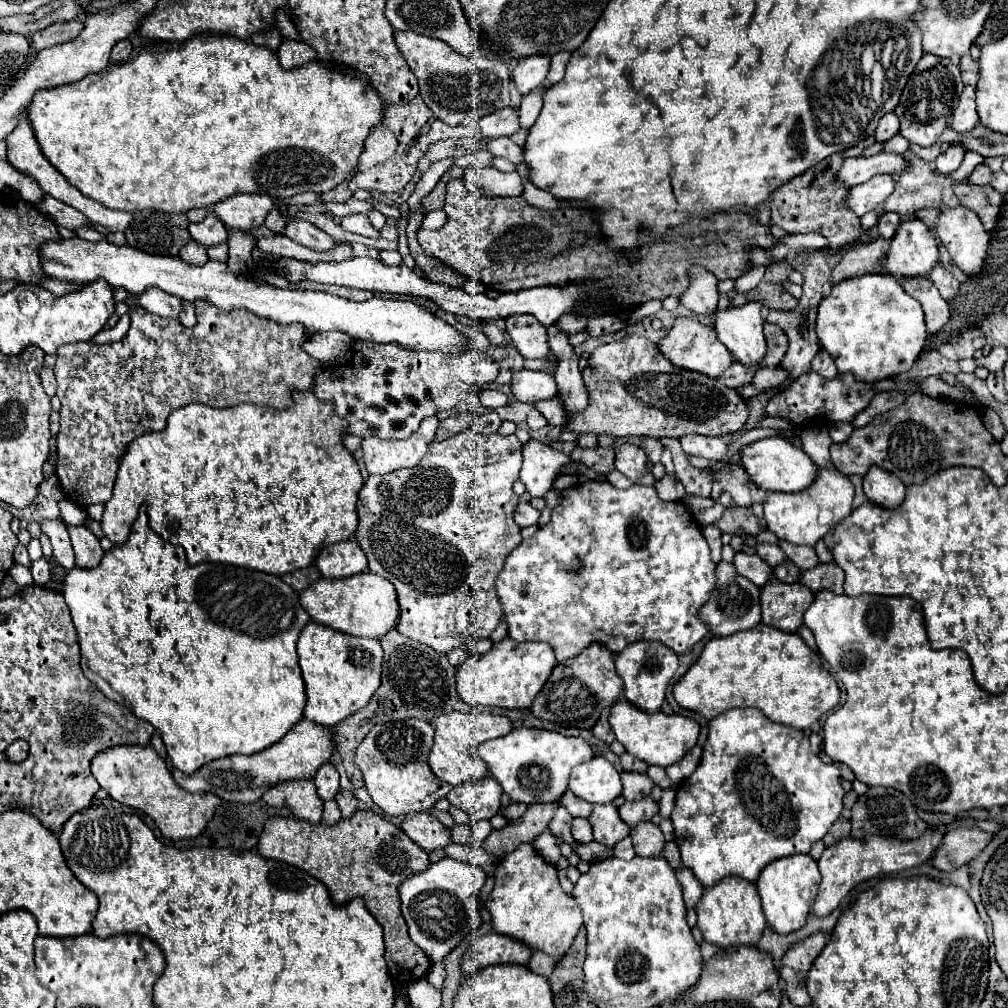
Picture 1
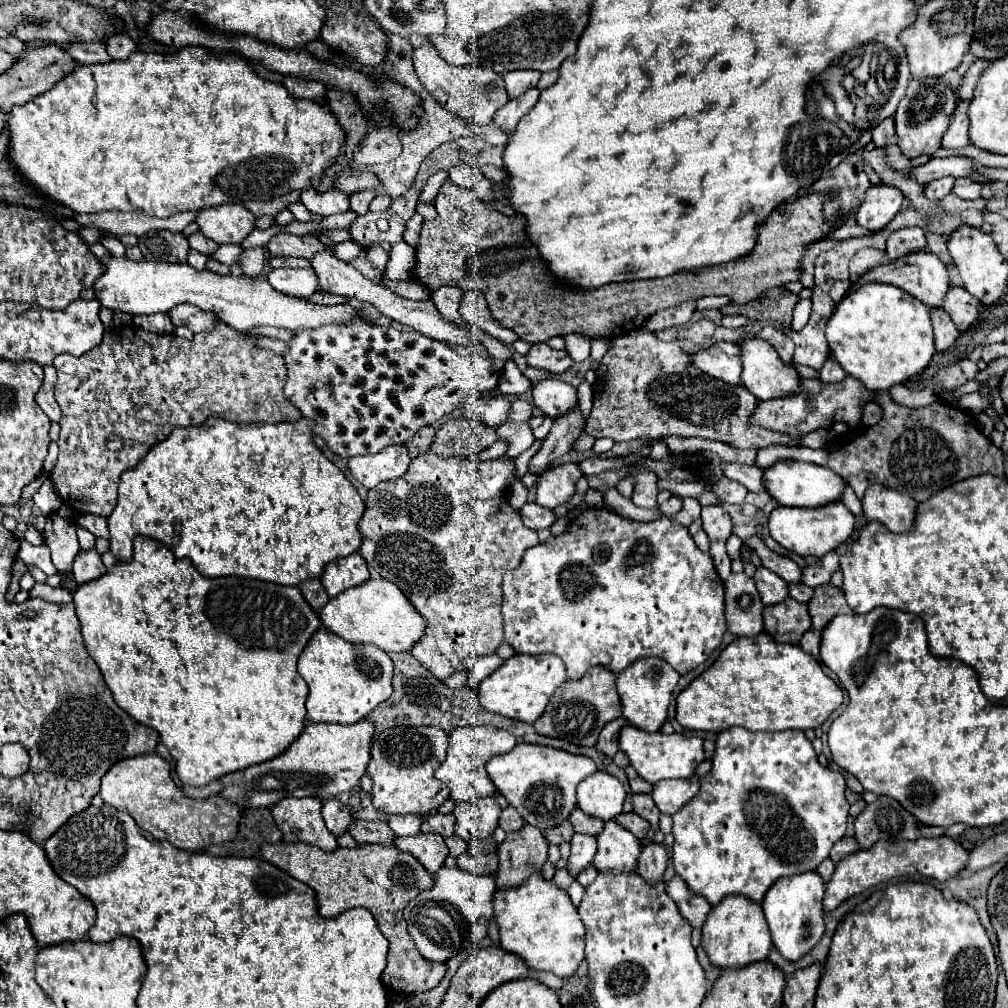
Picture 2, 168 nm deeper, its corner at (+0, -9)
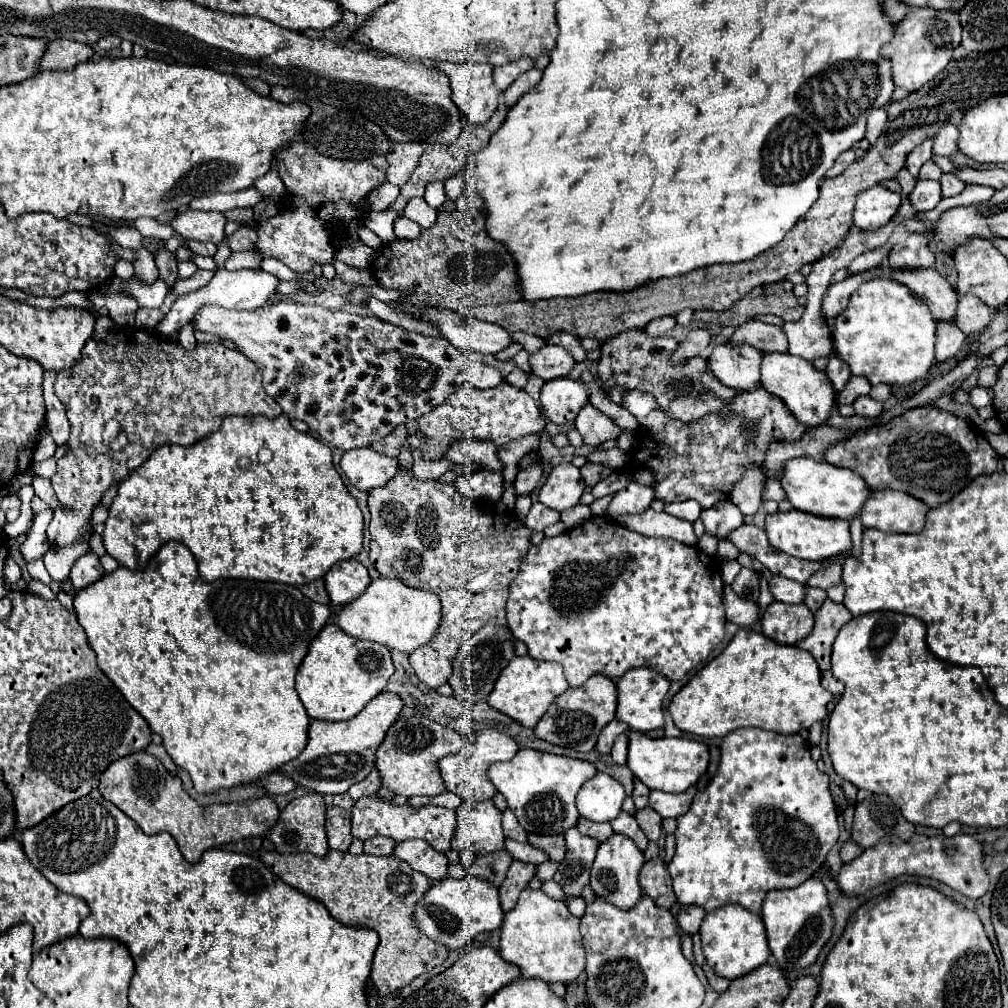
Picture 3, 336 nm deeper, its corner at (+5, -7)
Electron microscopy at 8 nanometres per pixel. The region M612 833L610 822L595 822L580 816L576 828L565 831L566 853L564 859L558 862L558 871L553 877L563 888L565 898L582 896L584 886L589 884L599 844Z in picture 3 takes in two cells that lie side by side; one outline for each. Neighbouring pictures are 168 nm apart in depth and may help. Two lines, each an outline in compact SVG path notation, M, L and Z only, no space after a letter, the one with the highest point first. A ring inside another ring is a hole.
M580 816L577 820L576 829L579 833L593 837L599 842L605 842L613 833L610 822L595 822Z
M573 827L565 831L564 837L566 853L564 859L558 862L553 880L561 885L565 898L582 896L584 886L589 884L591 866L600 842Z

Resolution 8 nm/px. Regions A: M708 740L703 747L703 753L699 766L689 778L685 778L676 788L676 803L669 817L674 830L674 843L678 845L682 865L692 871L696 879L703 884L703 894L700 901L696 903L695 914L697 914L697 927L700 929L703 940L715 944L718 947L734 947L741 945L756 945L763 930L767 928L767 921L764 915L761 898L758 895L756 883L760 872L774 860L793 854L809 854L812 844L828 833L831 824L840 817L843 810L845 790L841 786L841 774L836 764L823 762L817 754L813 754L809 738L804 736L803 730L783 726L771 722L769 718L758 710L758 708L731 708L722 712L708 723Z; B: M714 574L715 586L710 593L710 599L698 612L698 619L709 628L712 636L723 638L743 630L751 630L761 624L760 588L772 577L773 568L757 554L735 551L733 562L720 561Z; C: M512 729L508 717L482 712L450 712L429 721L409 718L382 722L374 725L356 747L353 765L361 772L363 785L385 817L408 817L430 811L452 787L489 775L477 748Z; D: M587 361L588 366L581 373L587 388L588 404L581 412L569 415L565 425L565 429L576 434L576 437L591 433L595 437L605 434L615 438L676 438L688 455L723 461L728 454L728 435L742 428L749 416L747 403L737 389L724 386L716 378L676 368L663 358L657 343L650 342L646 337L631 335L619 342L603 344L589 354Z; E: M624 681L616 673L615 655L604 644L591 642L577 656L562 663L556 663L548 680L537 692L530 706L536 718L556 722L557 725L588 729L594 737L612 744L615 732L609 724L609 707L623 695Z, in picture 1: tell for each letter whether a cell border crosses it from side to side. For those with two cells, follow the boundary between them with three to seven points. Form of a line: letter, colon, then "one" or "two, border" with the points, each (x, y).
A: two, border (754, 883), (740, 875), (726, 875), (716, 883), (703, 887)
B: two, border (730, 563), (741, 575), (744, 575), (760, 587)
C: two, border (429, 721), (434, 731), (432, 746), (427, 756), (427, 764), (440, 779), (452, 786)
D: two, border (727, 438), (720, 435), (685, 433), (680, 439)
E: two, border (608, 709), (605, 708), (600, 713), (592, 728)

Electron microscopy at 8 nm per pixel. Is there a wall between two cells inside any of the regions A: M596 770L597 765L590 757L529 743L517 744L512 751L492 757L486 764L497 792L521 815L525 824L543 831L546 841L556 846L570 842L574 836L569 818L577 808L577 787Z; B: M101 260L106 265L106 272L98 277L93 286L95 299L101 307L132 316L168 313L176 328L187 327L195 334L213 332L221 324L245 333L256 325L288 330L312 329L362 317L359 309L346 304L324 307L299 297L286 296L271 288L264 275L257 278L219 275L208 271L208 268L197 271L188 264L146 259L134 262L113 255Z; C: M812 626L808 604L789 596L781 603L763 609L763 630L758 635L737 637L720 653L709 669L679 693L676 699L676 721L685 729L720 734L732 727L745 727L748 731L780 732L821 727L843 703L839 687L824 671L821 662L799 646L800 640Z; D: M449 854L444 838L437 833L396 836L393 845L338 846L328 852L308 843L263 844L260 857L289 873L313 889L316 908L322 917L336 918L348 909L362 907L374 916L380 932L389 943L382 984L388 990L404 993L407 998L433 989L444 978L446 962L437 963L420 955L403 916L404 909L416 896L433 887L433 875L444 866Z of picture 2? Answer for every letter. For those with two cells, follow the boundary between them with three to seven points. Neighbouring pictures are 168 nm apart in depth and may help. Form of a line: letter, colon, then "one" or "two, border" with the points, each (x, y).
A: two, border (568, 820), (548, 827), (543, 832)
B: two, border (167, 312), (176, 304), (190, 302), (202, 309), (210, 309), (223, 323)
C: two, border (762, 630), (778, 642), (790, 642), (798, 645)
D: two, border (393, 845), (402, 851), (408, 852), (432, 876)

